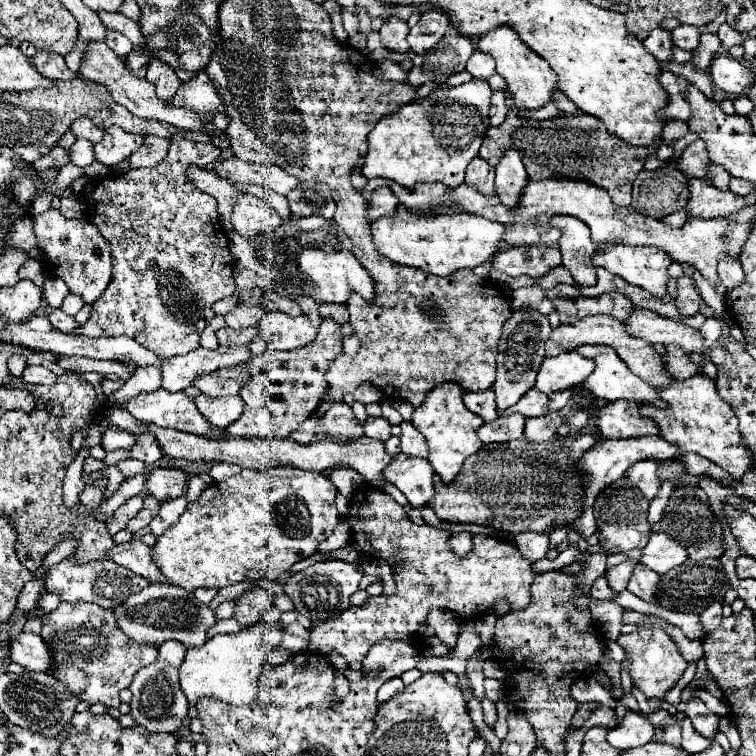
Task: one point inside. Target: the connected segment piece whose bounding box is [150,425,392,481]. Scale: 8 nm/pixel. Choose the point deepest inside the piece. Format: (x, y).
(368, 457)

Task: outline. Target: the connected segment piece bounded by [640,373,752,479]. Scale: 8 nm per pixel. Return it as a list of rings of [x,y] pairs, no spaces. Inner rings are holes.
[[[704,373],[694,375],[690,379],[676,379],[668,375],[668,387],[660,389],[658,395],[666,401],[666,409],[640,405],[640,415],[654,419],[662,431],[662,439],[678,443],[682,453],[698,453],[718,467],[726,469],[734,479],[742,479],[742,475],[752,467],[752,455],[748,447],[742,445],[742,437],[738,431],[738,419],[728,403],[724,403],[716,391],[716,385]]]

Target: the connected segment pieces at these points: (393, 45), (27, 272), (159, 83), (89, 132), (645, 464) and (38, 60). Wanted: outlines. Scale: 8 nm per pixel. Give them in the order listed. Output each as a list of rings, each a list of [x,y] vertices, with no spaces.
[[[388,17],[384,21],[384,25],[380,29],[380,39],[386,49],[396,51],[396,53],[408,53],[406,37],[408,37],[406,21],[400,21],[398,17]]]
[[[28,257],[28,259],[26,259],[26,263],[20,267],[18,275],[20,275],[20,279],[30,279],[30,281],[36,283],[38,287],[42,287],[42,283],[44,283],[42,263],[40,263],[38,259],[34,259],[34,257]]]
[[[154,59],[150,65],[148,65],[148,73],[146,73],[146,79],[150,83],[154,83],[156,87],[156,95],[164,101],[170,101],[172,95],[176,93],[176,89],[182,85],[182,81],[178,79],[178,75],[174,73],[174,69],[160,61],[160,59]]]
[[[80,117],[70,125],[70,131],[74,133],[76,139],[88,139],[90,143],[100,143],[102,139],[102,129],[98,129],[88,117]]]
[[[646,459],[640,463],[634,463],[626,475],[630,477],[630,481],[644,493],[644,497],[648,501],[652,501],[658,493],[660,493],[660,479],[658,479],[658,463],[654,459]]]
[[[38,49],[32,59],[32,65],[36,67],[36,71],[48,79],[62,79],[62,81],[68,81],[68,79],[74,79],[76,73],[72,73],[66,63],[64,63],[64,57],[60,57],[58,53],[50,51],[50,49]]]

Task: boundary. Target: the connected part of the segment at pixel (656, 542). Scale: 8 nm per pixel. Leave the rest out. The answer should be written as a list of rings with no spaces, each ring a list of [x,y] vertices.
[[[652,533],[648,545],[642,549],[640,563],[652,571],[664,575],[672,567],[678,567],[680,563],[684,563],[686,559],[688,559],[688,553],[682,545],[678,545],[664,533]]]

